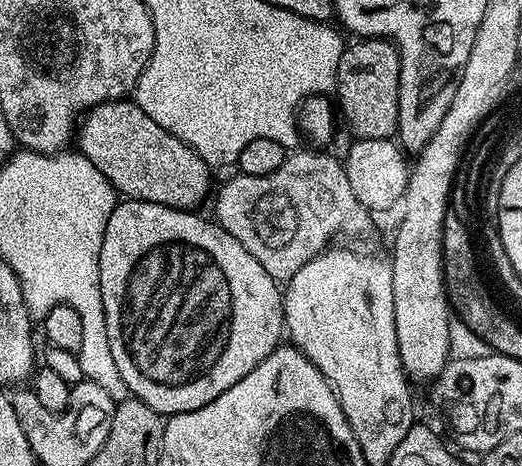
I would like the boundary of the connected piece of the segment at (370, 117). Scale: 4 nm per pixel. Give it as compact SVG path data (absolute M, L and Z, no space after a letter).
M359 38L343 49L340 57L338 79L336 86L337 106L340 115L346 118L346 123L355 131L358 139L389 139L398 129L398 94L400 93L400 53L398 46L388 39Z

